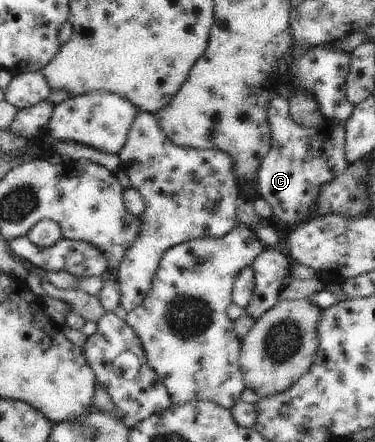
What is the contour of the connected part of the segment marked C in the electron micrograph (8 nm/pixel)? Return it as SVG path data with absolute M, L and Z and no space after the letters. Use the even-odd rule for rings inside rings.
M279 94L270 102L268 122L272 134L271 147L258 168L256 186L259 197L272 206L273 217L293 226L312 214L312 206L320 196L322 186L348 168L348 160L344 156L347 122L332 126L332 122L324 121L322 128L302 128L290 116L289 99Z

